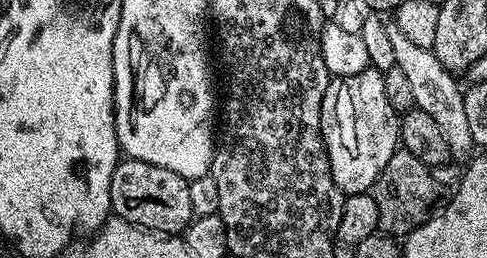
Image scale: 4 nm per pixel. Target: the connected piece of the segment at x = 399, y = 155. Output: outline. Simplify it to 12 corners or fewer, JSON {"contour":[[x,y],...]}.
{"contour":[[398,149],[371,194],[379,228],[404,237],[443,206],[441,183]]}

